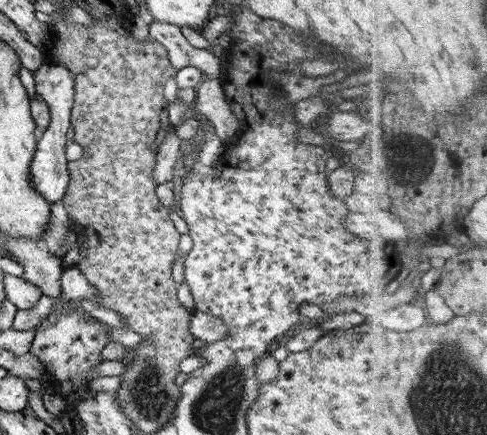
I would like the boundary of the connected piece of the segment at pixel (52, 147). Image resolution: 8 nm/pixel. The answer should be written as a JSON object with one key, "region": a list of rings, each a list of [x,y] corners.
{"region":[[[44,59],[44,62],[32,74],[35,94],[46,103],[50,118],[42,137],[35,142],[28,169],[29,182],[32,189],[46,200],[46,203],[52,204],[63,198],[69,181],[67,160],[64,157],[64,143],[67,142],[64,134],[70,126],[69,112],[73,103],[73,76],[61,64],[49,59]]]}

